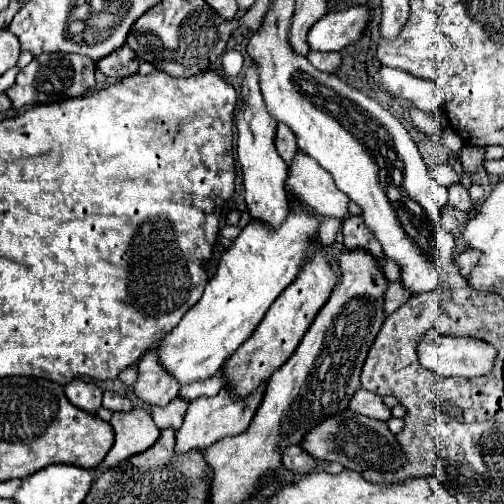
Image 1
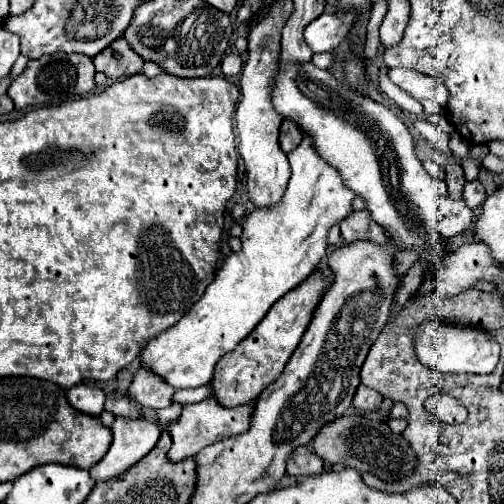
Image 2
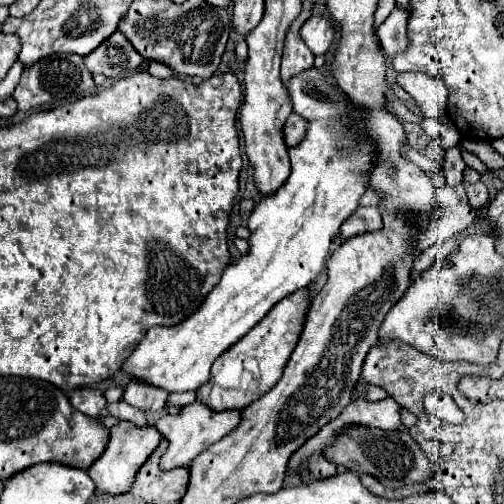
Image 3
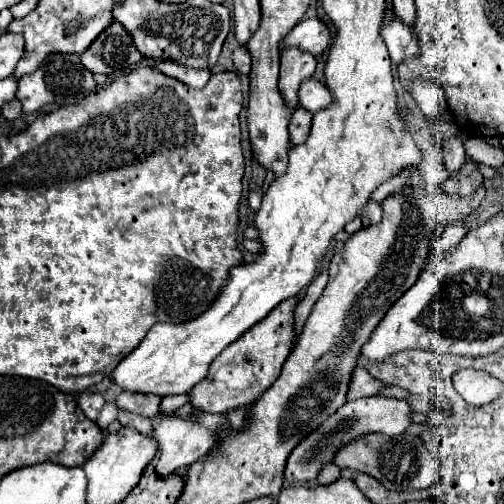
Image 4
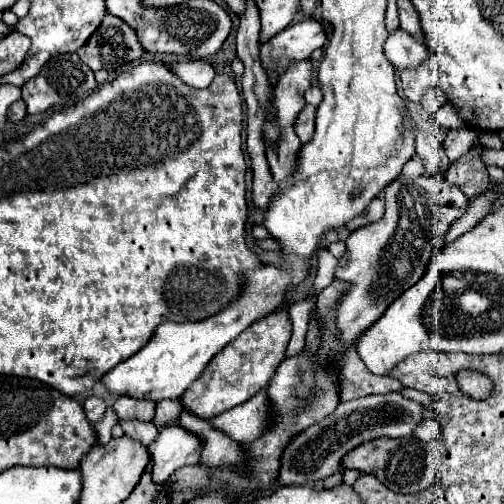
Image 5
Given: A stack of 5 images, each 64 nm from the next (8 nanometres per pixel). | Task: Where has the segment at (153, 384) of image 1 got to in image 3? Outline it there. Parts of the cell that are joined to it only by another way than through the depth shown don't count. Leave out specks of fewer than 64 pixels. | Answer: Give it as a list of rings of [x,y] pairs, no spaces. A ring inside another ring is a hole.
[[[132,380],[124,394],[122,394],[122,400],[142,412],[158,412],[166,406],[166,398],[168,398],[168,392],[160,390],[160,388],[152,388],[148,384],[140,384],[136,380]]]

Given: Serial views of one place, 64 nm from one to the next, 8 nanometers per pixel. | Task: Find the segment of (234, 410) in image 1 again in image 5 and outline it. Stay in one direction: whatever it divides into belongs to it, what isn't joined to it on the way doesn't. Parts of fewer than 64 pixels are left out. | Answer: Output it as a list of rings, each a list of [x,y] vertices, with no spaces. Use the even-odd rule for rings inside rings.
[[[166,426],[158,438],[148,446],[152,460],[152,480],[162,484],[174,470],[200,462],[202,442],[182,426]]]

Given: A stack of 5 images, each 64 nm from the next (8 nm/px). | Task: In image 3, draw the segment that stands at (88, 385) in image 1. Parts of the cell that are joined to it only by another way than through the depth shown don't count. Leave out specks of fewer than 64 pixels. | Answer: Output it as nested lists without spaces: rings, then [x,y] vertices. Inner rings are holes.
[[[78,388],[70,394],[70,402],[76,410],[84,412],[90,418],[100,418],[100,410],[106,406],[106,398],[100,390]]]

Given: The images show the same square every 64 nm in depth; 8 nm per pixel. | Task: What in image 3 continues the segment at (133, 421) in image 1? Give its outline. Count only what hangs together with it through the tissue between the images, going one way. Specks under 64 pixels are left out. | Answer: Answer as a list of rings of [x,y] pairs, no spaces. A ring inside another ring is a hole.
[[[120,422],[118,426],[110,428],[110,440],[108,440],[106,450],[88,468],[88,474],[90,474],[90,478],[96,484],[96,492],[108,494],[108,496],[120,496],[120,494],[128,492],[128,488],[132,488],[132,484],[136,480],[136,472],[150,458],[150,454],[158,448],[160,440],[162,440],[162,436],[160,436],[160,432],[154,426],[136,428],[134,424]]]

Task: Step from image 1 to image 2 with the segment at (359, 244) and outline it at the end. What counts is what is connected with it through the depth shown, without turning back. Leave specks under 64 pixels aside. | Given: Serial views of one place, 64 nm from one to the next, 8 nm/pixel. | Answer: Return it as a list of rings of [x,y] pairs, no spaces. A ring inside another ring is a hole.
[[[368,210],[352,212],[340,222],[340,232],[344,242],[354,242],[354,240],[372,240],[378,244],[384,244],[384,228],[374,224],[372,216],[368,216]]]

